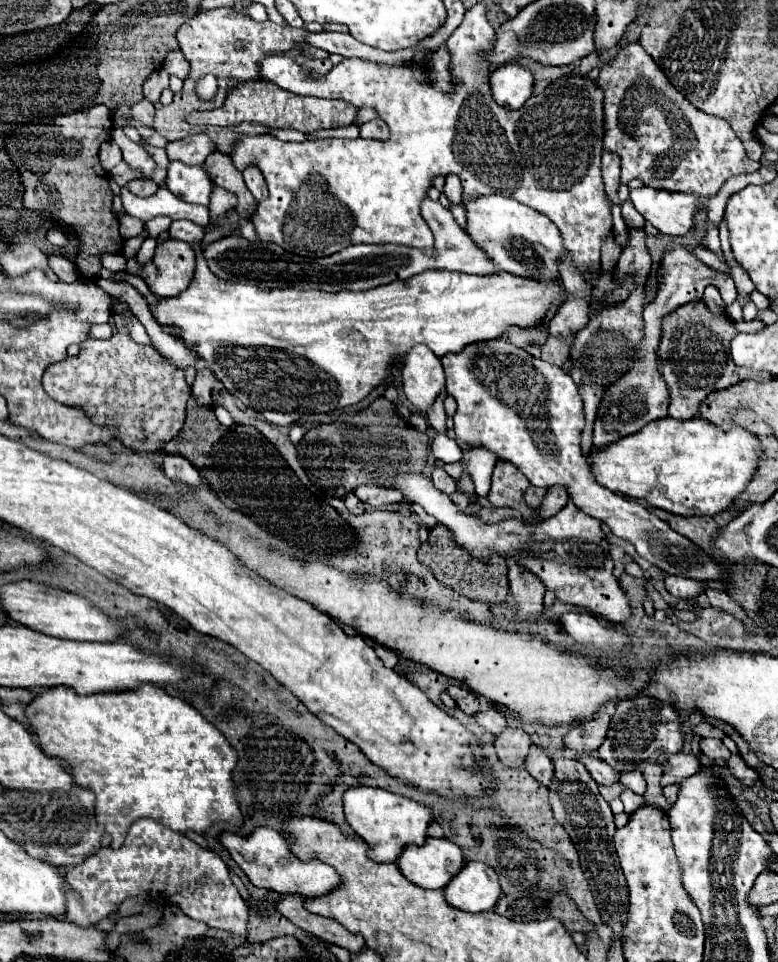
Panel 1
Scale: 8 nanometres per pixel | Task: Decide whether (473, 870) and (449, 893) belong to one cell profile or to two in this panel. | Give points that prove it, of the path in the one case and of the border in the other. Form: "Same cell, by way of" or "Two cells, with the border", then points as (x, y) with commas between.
Same cell, by way of (460, 880)

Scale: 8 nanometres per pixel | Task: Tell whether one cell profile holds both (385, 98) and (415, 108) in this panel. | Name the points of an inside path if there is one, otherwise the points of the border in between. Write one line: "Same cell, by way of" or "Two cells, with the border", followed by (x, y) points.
Same cell, by way of (391, 88)

